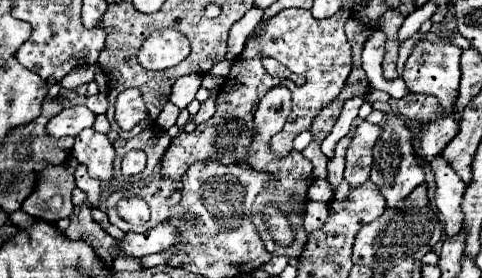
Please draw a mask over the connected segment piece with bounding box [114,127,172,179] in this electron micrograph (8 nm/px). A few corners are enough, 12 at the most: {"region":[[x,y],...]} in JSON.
{"region":[[148,127],[132,139],[114,141],[114,177],[122,179],[120,159],[130,149],[148,155],[146,175],[170,147],[170,135],[160,127]]}

